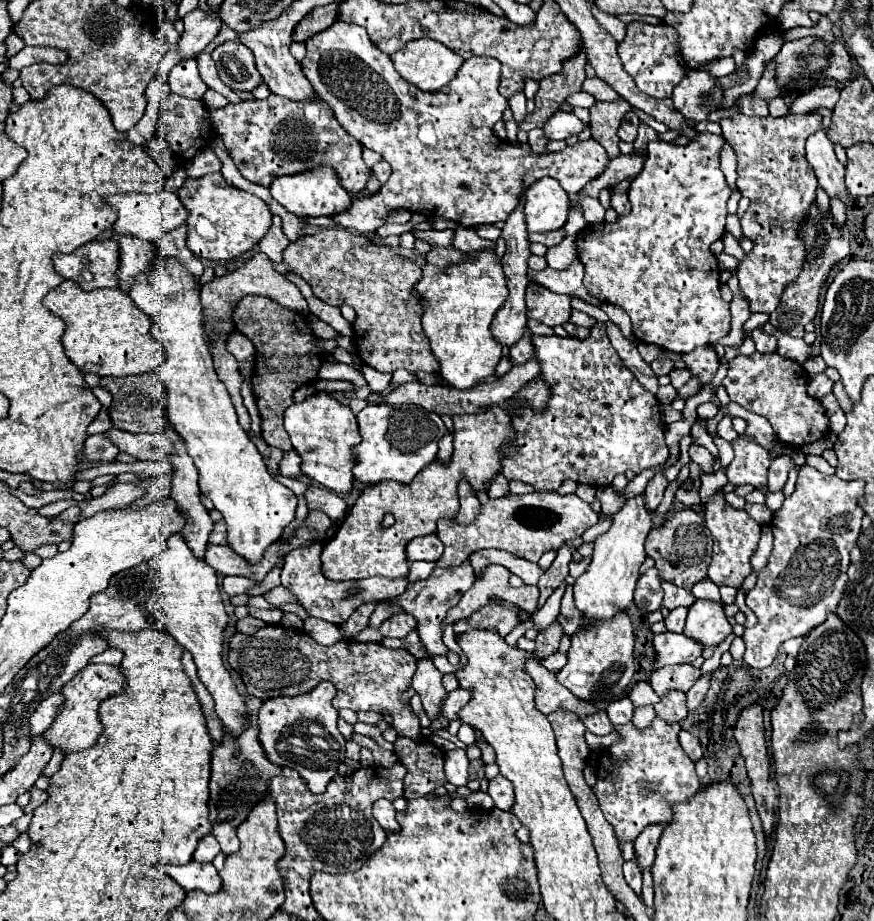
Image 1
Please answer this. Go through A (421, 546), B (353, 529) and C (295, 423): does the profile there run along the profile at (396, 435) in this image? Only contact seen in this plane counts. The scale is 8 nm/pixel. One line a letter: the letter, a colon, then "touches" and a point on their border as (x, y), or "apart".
A: apart
B: touches (403, 483)
C: touches (354, 446)

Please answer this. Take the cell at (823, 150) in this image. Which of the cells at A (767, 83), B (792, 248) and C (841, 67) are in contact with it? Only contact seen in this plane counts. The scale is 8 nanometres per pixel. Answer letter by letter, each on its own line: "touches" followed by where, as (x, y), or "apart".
A: apart
B: touches (805, 152)
C: apart

